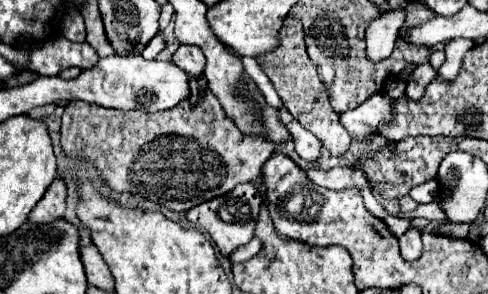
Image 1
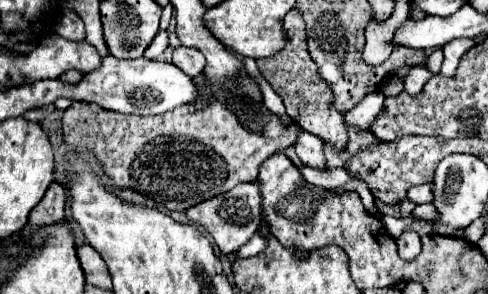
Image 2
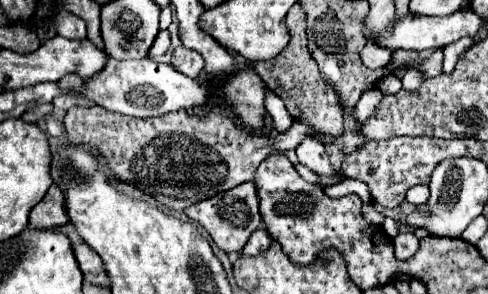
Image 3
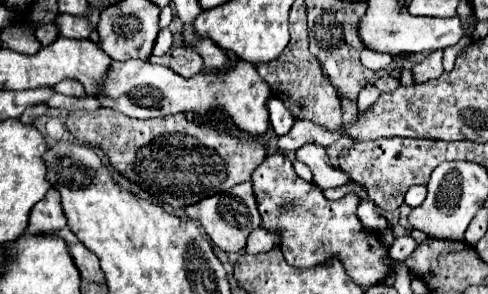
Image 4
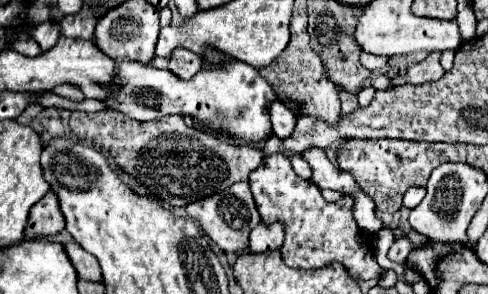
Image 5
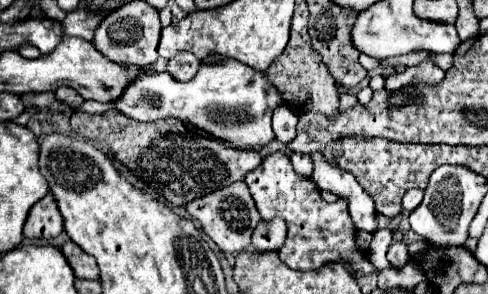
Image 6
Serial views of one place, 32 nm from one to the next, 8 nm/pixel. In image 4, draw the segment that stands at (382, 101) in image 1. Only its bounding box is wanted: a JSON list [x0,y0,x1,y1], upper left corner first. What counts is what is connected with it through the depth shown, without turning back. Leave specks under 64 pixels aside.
[358,84,380,112]

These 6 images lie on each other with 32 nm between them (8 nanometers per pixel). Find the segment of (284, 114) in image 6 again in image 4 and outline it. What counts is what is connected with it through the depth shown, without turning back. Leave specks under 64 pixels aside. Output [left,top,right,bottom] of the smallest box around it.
[268,96,294,136]

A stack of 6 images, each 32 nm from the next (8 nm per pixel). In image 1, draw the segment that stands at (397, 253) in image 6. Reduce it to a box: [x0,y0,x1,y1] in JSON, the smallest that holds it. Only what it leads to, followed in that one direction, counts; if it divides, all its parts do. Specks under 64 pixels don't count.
[398,228,422,262]

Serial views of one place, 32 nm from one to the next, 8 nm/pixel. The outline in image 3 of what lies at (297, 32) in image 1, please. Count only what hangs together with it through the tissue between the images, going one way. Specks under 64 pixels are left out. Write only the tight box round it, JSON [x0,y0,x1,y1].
[254,2,344,138]

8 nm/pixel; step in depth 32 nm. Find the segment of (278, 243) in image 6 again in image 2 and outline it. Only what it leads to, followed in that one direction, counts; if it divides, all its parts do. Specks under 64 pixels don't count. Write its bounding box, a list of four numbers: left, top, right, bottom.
[238,232,266,258]

